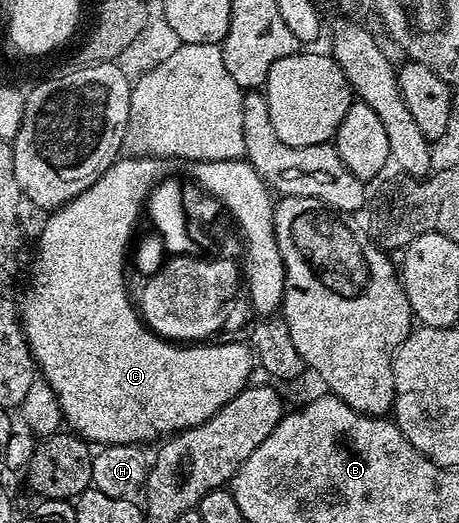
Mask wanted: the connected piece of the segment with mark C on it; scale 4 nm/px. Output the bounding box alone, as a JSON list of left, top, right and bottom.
[21,157,253,445]

